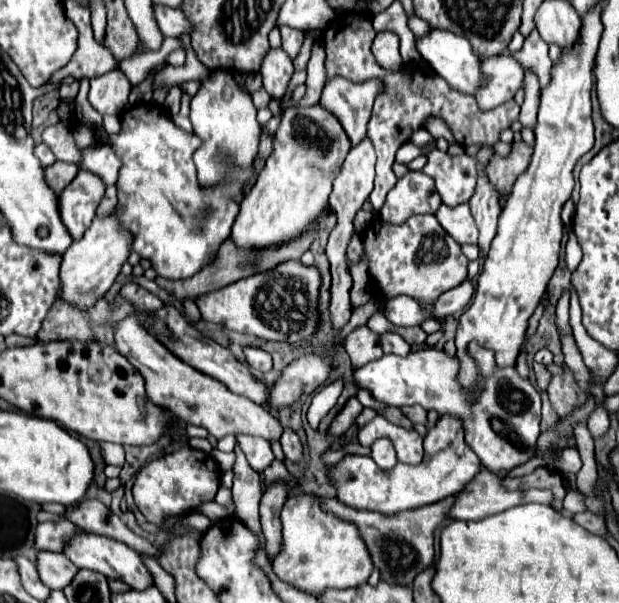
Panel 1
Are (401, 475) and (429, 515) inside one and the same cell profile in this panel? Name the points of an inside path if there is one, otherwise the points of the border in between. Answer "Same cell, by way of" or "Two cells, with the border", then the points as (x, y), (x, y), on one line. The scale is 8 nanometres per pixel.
Two cells, with the border (336, 498), (342, 504), (356, 508), (356, 510), (367, 510), (379, 512), (384, 516), (394, 516), (398, 512), (435, 504), (444, 498), (455, 495)

